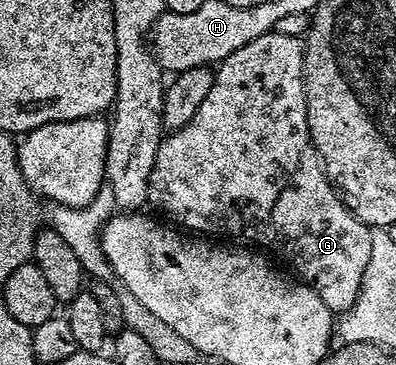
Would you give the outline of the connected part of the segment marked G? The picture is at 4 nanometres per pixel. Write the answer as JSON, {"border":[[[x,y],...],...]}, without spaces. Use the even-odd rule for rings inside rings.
{"border":[[[270,31],[261,37],[257,37],[257,41],[249,41],[249,45],[241,45],[241,49],[237,49],[237,53],[229,53],[229,57],[225,57],[222,63],[214,68],[215,80],[213,85],[205,97],[205,101],[201,101],[197,113],[193,113],[189,125],[164,134],[160,138],[153,173],[149,173],[147,197],[152,208],[154,206],[160,207],[168,215],[168,217],[166,216],[168,220],[176,219],[176,221],[171,221],[178,224],[180,228],[188,227],[191,230],[188,232],[202,233],[207,237],[215,237],[211,236],[215,234],[228,235],[231,238],[228,240],[242,241],[244,244],[254,245],[256,248],[270,253],[276,260],[278,260],[277,258],[284,259],[296,271],[294,274],[318,293],[321,301],[325,301],[325,305],[331,312],[346,313],[351,310],[351,306],[357,301],[361,281],[365,277],[365,265],[369,265],[371,228],[361,222],[344,205],[339,192],[335,190],[331,180],[327,178],[327,173],[323,170],[323,163],[320,161],[317,149],[311,140],[309,121],[307,120],[307,98],[305,97],[305,85],[303,84],[304,46],[304,40],[300,37],[289,37],[285,33]]]}

